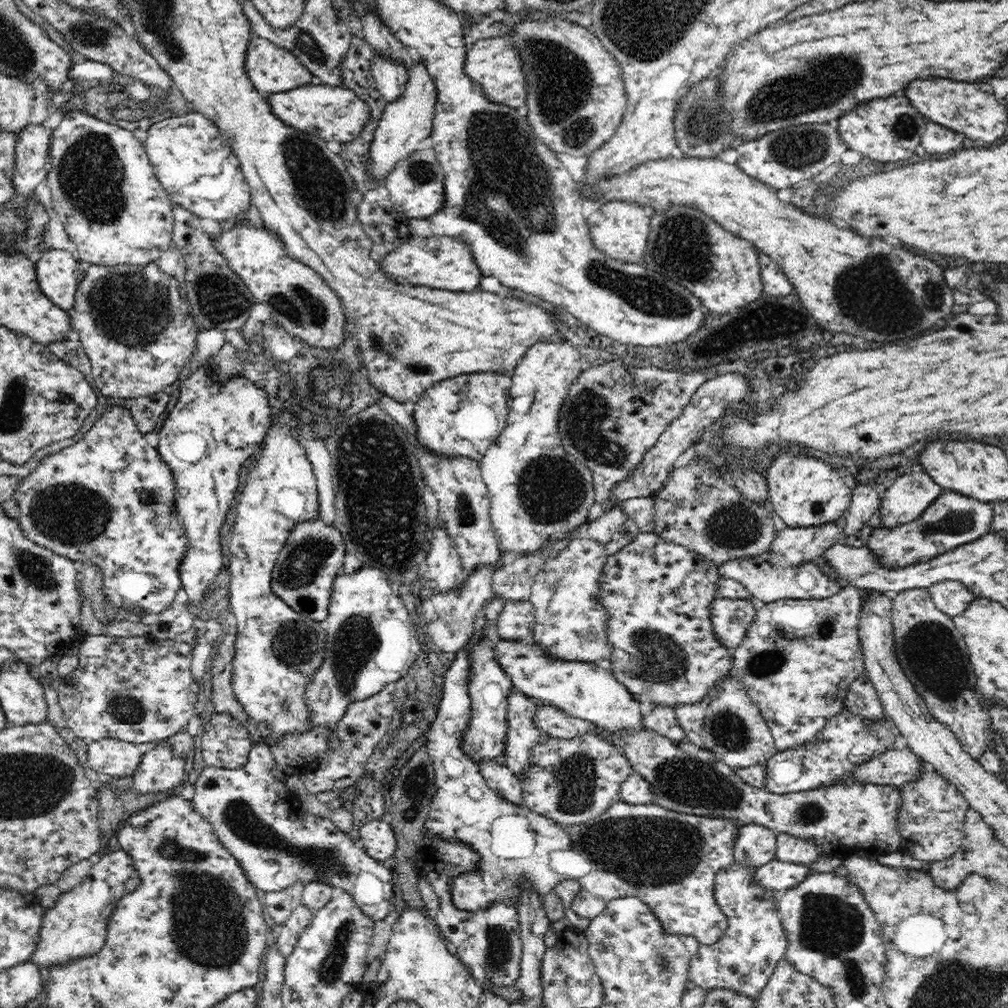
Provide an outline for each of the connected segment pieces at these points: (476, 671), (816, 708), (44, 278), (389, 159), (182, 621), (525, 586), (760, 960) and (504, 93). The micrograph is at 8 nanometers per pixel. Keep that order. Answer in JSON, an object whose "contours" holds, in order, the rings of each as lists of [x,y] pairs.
{"contours":[[[[484,607],[480,608],[472,622],[472,636],[465,643],[466,651],[464,651],[469,663],[467,692],[471,708],[469,722],[461,731],[458,747],[468,760],[478,765],[484,761],[500,764],[505,764],[507,761],[507,736],[510,730],[508,708],[514,686],[508,672],[500,665],[499,656],[496,655],[497,640],[489,634],[490,624],[486,610]]],[[[852,584],[834,596],[820,600],[783,598],[760,604],[742,645],[734,649],[734,674],[751,695],[775,738],[779,750],[810,742],[832,718],[845,711],[845,700],[852,682],[865,675],[865,663],[856,632],[857,607],[865,589]]],[[[49,249],[36,263],[43,293],[66,312],[76,308],[76,293],[85,275],[78,271],[78,260],[70,250]]],[[[423,57],[409,67],[409,79],[404,92],[385,106],[380,124],[375,130],[375,138],[370,147],[373,167],[371,172],[376,178],[386,178],[395,168],[398,161],[408,158],[418,144],[431,136],[436,103],[439,101],[439,85],[434,75],[428,70],[427,61]]],[[[174,602],[172,610],[167,608],[160,614],[146,614],[140,621],[150,626],[150,633],[154,638],[160,640],[173,639],[178,634],[188,632],[194,628],[194,616],[188,611],[186,604]]],[[[552,546],[550,549],[544,549],[539,556],[509,559],[508,563],[491,576],[492,594],[502,604],[506,601],[529,600],[535,577],[545,567],[548,559],[555,555],[556,550]]],[[[736,862],[728,866],[726,870],[716,873],[716,900],[727,914],[729,926],[716,944],[700,945],[698,952],[691,960],[689,985],[703,988],[706,991],[712,989],[733,990],[742,996],[755,999],[766,988],[779,962],[786,958],[789,938],[784,929],[784,920],[779,909],[781,893],[778,890],[772,890],[771,887],[763,886],[758,879],[758,870],[759,867],[751,863]]],[[[505,37],[480,39],[474,42],[470,48],[466,48],[462,71],[472,83],[480,87],[480,93],[492,105],[520,110],[522,113],[525,111],[527,92],[524,72],[520,68],[520,59],[518,59],[516,51],[512,49],[512,43],[506,41]]]]}

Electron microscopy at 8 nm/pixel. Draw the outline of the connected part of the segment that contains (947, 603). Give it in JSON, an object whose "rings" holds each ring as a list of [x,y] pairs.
{"rings":[[[958,580],[934,582],[928,588],[940,610],[951,617],[962,614],[978,596]]]}

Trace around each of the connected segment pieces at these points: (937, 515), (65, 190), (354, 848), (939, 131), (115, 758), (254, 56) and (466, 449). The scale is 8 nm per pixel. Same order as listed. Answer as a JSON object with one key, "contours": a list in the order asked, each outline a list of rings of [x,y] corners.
{"contours":[[[[946,491],[934,501],[920,520],[896,527],[891,531],[876,528],[866,544],[886,563],[904,565],[922,562],[986,536],[992,519],[991,503],[980,502],[954,491]]],[[[72,110],[66,111],[59,127],[54,131],[52,146],[50,146],[50,148],[53,165],[47,183],[52,192],[53,210],[56,217],[60,220],[61,226],[64,227],[68,239],[76,246],[78,256],[80,256],[81,260],[90,262],[90,264],[94,266],[104,267],[128,265],[144,268],[150,263],[156,264],[156,261],[160,258],[162,252],[169,247],[173,240],[173,208],[171,208],[173,203],[169,200],[166,190],[162,187],[162,183],[160,183],[160,180],[156,177],[154,166],[152,165],[152,161],[148,156],[144,144],[132,135],[132,131],[123,129],[118,125],[112,125],[112,123],[98,120],[91,117],[88,113]]],[[[266,742],[257,746],[252,750],[248,764],[238,770],[206,764],[195,784],[194,797],[189,800],[192,808],[210,822],[220,842],[239,859],[251,883],[260,890],[282,890],[297,880],[304,884],[308,880],[328,880],[328,884],[348,891],[363,913],[374,922],[384,920],[390,912],[389,899],[393,898],[393,871],[384,867],[383,861],[372,858],[359,842],[352,841],[331,819],[307,813],[300,805],[299,797],[268,772],[272,768],[271,752]]],[[[929,121],[922,133],[921,145],[930,157],[938,156],[938,154],[945,156],[951,154],[952,150],[957,152],[958,148],[962,146],[964,138],[966,136],[963,134],[950,130],[937,122]]],[[[112,738],[88,741],[86,764],[102,777],[128,776],[128,774],[133,774],[137,770],[143,756],[148,752],[152,752],[152,750],[154,750],[153,743],[136,744]]],[[[258,37],[251,40],[247,50],[246,66],[252,84],[265,95],[275,95],[287,93],[288,91],[299,89],[317,83],[316,77],[308,70],[307,66],[299,60],[298,55],[294,54],[287,47],[278,46],[271,40]]],[[[474,373],[443,380],[425,390],[415,401],[413,414],[418,422],[419,438],[434,451],[448,455],[468,455],[480,460],[505,429],[510,406],[508,402],[508,391],[503,386],[502,378],[495,373]]]]}

